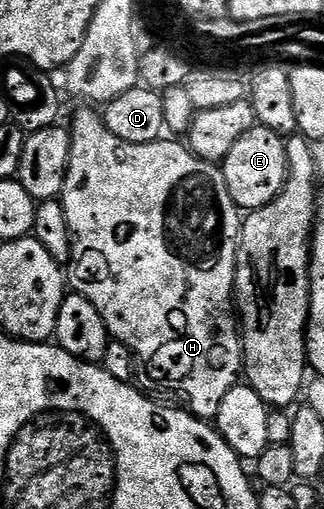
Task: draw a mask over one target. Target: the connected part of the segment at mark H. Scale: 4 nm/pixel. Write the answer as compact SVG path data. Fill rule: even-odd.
M84 105L81 108L76 120L70 123L72 144L62 196L66 221L72 234L72 261L66 271L67 282L75 294L86 297L86 301L90 301L90 305L94 305L94 309L102 313L102 321L106 321L108 334L115 342L125 343L139 362L141 359L142 362L149 363L158 374L165 375L170 382L177 383L184 390L189 403L187 406L193 415L205 421L215 420L222 397L238 383L244 366L244 344L238 326L238 315L234 310L236 258L240 248L242 212L230 197L230 189L226 189L223 170L217 164L199 159L183 142L173 141L168 137L161 137L146 145L122 141L122 137L114 137L114 133L106 129L103 118L97 112L95 115L91 106Z

